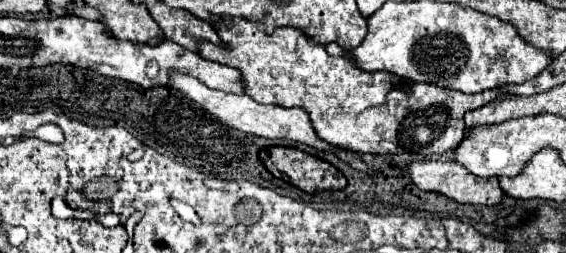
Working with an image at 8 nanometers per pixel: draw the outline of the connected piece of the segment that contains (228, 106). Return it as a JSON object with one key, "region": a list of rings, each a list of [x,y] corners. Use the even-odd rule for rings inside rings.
{"region":[[[171,72],[169,74],[169,86],[175,92],[185,94],[187,98],[191,98],[193,102],[201,104],[209,114],[213,114],[215,118],[221,120],[221,124],[237,128],[239,132],[247,132],[247,134],[255,134],[255,136],[263,136],[263,138],[289,138],[295,142],[303,142],[307,146],[315,146],[317,150],[331,150],[331,152],[341,152],[341,148],[329,146],[327,142],[323,142],[315,132],[313,126],[309,122],[309,114],[301,108],[283,108],[283,106],[267,106],[267,104],[259,104],[253,98],[249,98],[247,94],[225,94],[225,92],[217,92],[207,88],[203,82],[199,82],[197,78],[183,74],[183,72]]]}

